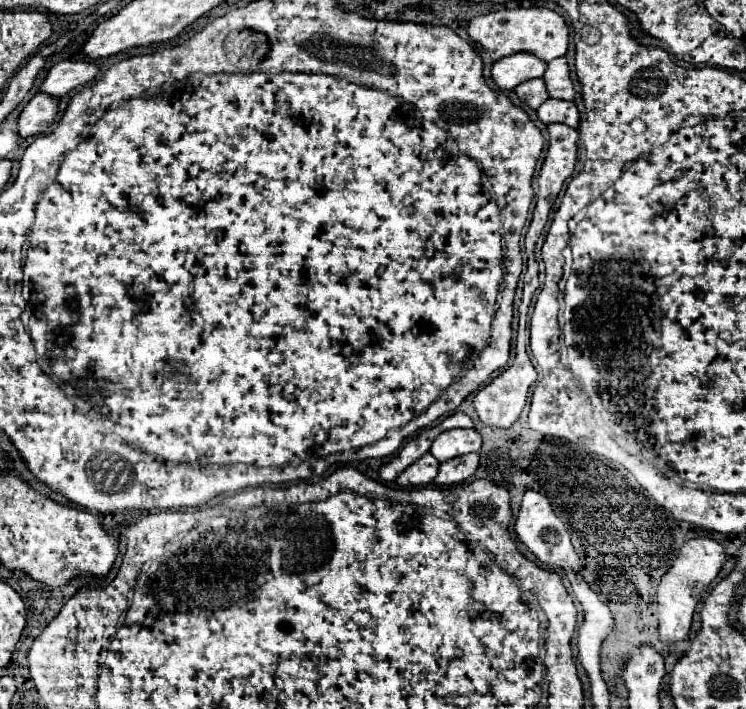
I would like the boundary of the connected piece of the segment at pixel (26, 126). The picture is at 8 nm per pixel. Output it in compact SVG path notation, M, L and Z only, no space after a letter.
M41 92L35 94L19 116L19 136L31 138L43 134L53 124L53 118L57 114L57 104L59 100L55 98L43 96Z

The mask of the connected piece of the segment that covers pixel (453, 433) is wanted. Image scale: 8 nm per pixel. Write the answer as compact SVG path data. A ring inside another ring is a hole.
M455 428L455 430L441 432L433 440L429 452L439 462L445 462L445 460L463 456L463 454L469 454L469 452L477 452L479 448L481 448L481 436L477 434L475 428L467 428L467 430Z

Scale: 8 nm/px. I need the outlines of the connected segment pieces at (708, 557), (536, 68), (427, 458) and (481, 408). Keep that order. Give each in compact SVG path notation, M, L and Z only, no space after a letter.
M693 538L685 542L673 562L673 566L665 572L657 586L657 604L659 604L659 634L663 642L681 642L687 638L693 612L701 594L693 594L697 588L705 588L719 574L725 564L725 550L711 538Z
M513 54L493 64L491 78L501 90L513 90L527 80L541 78L545 66L547 66L545 62L537 62L537 58L529 58L529 54Z
M425 454L421 460L413 462L405 472L401 472L401 476L395 482L401 488L427 486L437 476L437 470L439 470L439 462L431 454Z
M528 257L527 269L524 276L525 286L523 288L521 303L518 308L519 322L515 342L515 366L507 368L507 370L505 370L501 376L497 376L497 378L495 378L491 384L483 386L483 388L477 392L475 400L473 400L475 410L477 410L479 418L481 418L481 422L483 422L483 424L487 424L487 426L499 426L499 428L507 428L507 426L511 426L511 424L513 424L513 422L519 418L519 414L521 414L521 410L523 410L523 406L525 406L525 402L527 402L529 386L531 386L531 384L535 384L535 382L533 382L533 370L535 370L535 368L533 368L533 364L531 364L531 360L529 360L527 348L529 345L529 311L532 304L533 295L536 289L540 287L538 274L536 258Z

